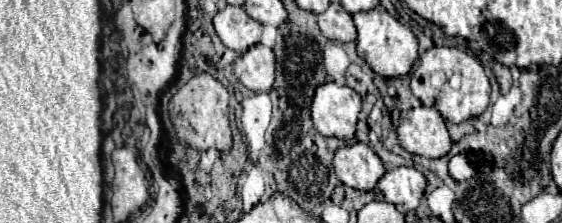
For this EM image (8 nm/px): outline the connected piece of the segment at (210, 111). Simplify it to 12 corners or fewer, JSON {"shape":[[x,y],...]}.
{"shape":[[194,75],[170,101],[178,139],[232,149],[230,93]]}

